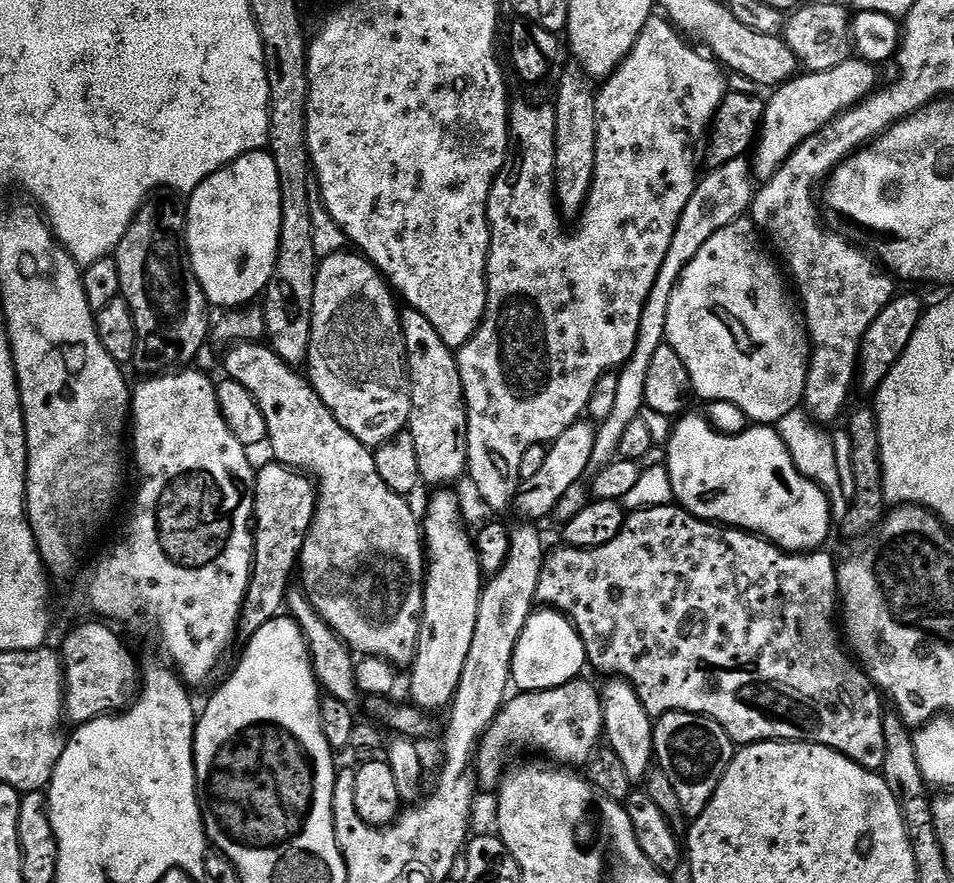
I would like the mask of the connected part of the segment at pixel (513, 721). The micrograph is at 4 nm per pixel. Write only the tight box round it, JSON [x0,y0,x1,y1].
[478,679,605,785]

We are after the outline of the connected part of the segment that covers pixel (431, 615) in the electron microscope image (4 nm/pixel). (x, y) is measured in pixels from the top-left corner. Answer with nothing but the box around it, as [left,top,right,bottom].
[412,492,486,710]

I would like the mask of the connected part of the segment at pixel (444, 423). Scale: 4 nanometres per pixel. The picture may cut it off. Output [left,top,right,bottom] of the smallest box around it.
[403,310,468,480]

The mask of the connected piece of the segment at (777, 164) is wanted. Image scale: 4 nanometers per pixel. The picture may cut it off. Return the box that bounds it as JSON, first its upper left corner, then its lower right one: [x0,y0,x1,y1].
[754,56,879,178]

